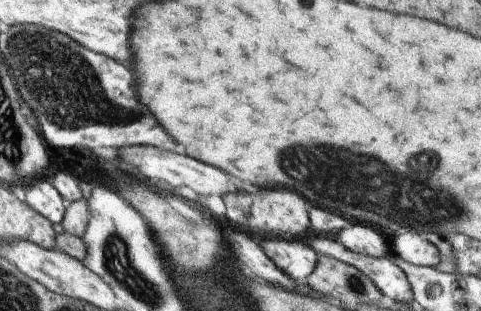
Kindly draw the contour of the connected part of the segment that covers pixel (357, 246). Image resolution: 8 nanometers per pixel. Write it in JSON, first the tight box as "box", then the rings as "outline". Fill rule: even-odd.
{"box":[337,222,387,258],"outline":[[[352,222],[351,227],[345,227],[337,233],[339,241],[345,249],[359,253],[359,255],[369,255],[369,257],[383,258],[387,251],[387,242],[367,224]]]}

